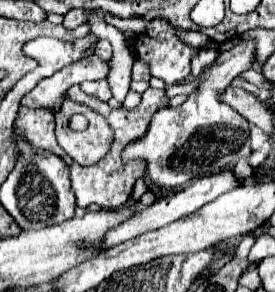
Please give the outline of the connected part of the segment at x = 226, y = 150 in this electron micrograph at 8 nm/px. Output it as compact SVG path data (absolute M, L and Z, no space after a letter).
M239 42L229 52L221 52L219 58L201 72L199 86L179 108L161 108L155 112L145 136L129 142L129 146L123 150L123 162L143 160L147 164L145 174L159 188L183 186L193 178L201 178L203 174L213 174L237 164L237 160L251 152L249 124L241 114L231 110L229 104L221 102L221 96L231 80L251 66L251 42Z

